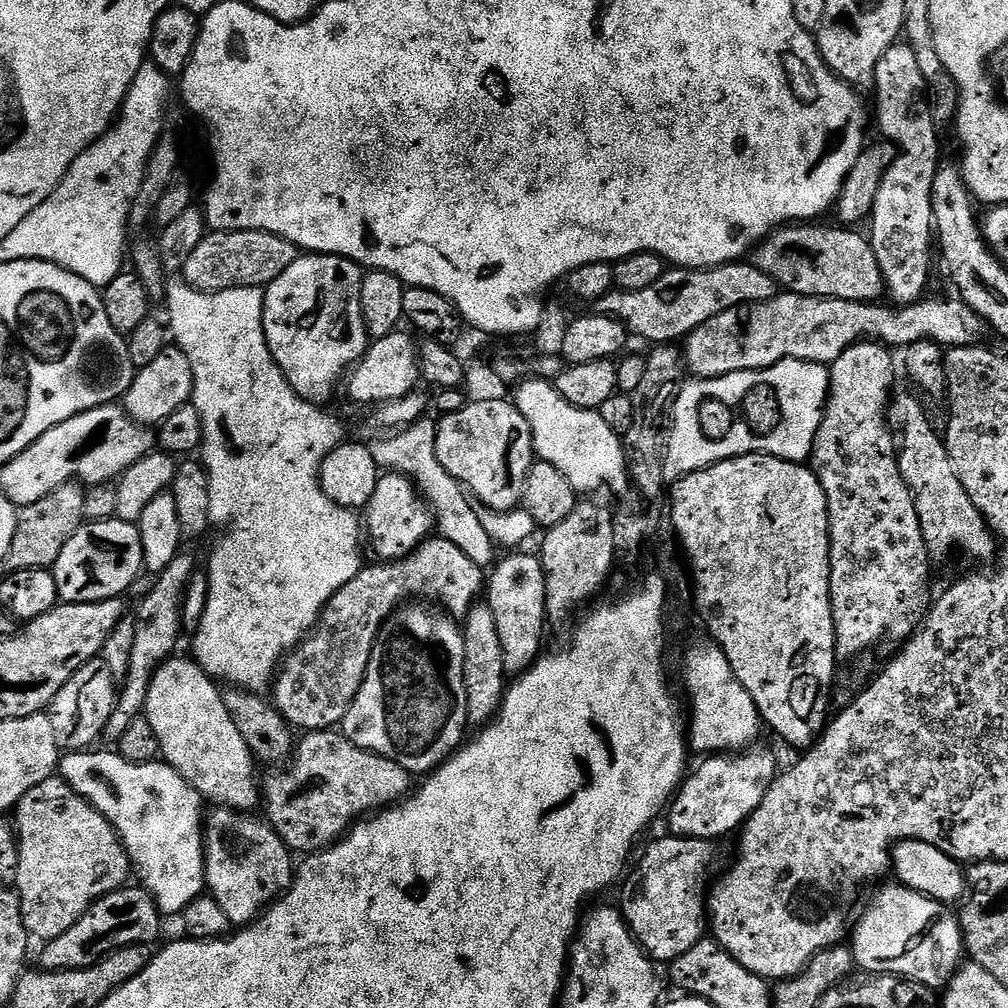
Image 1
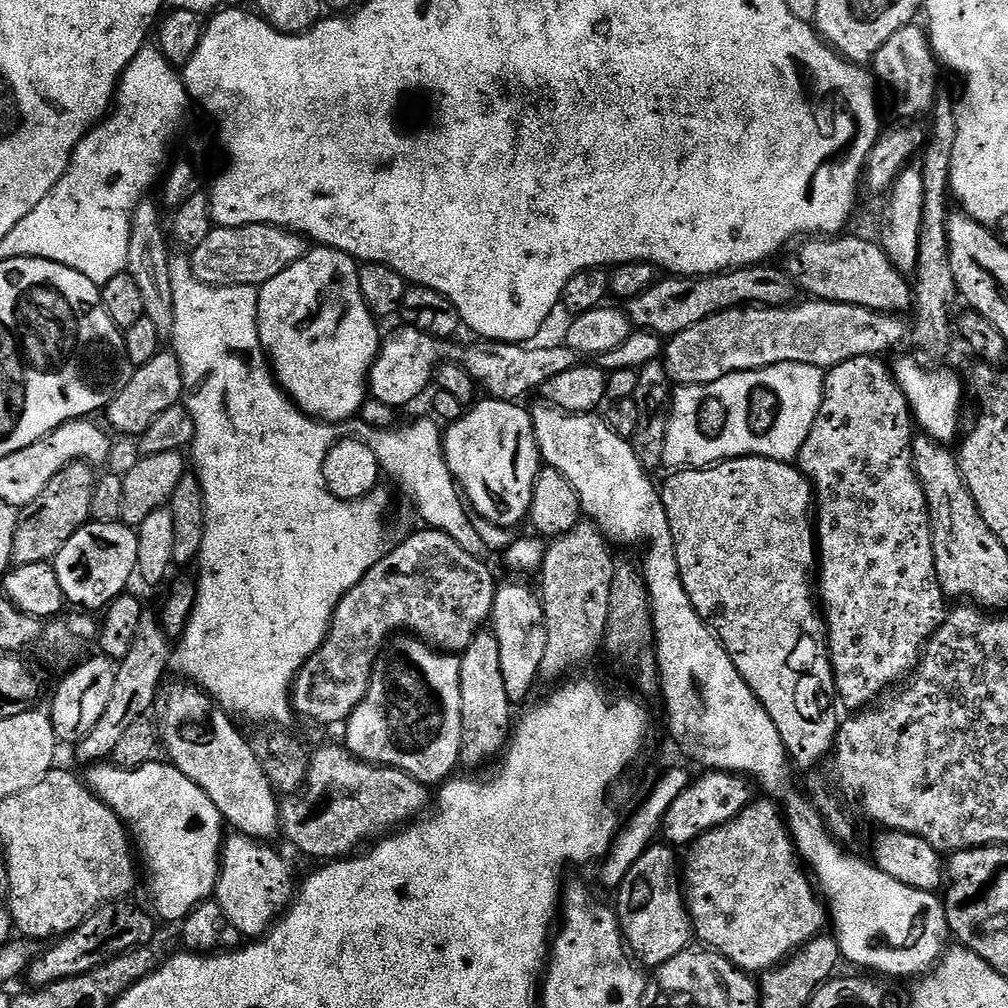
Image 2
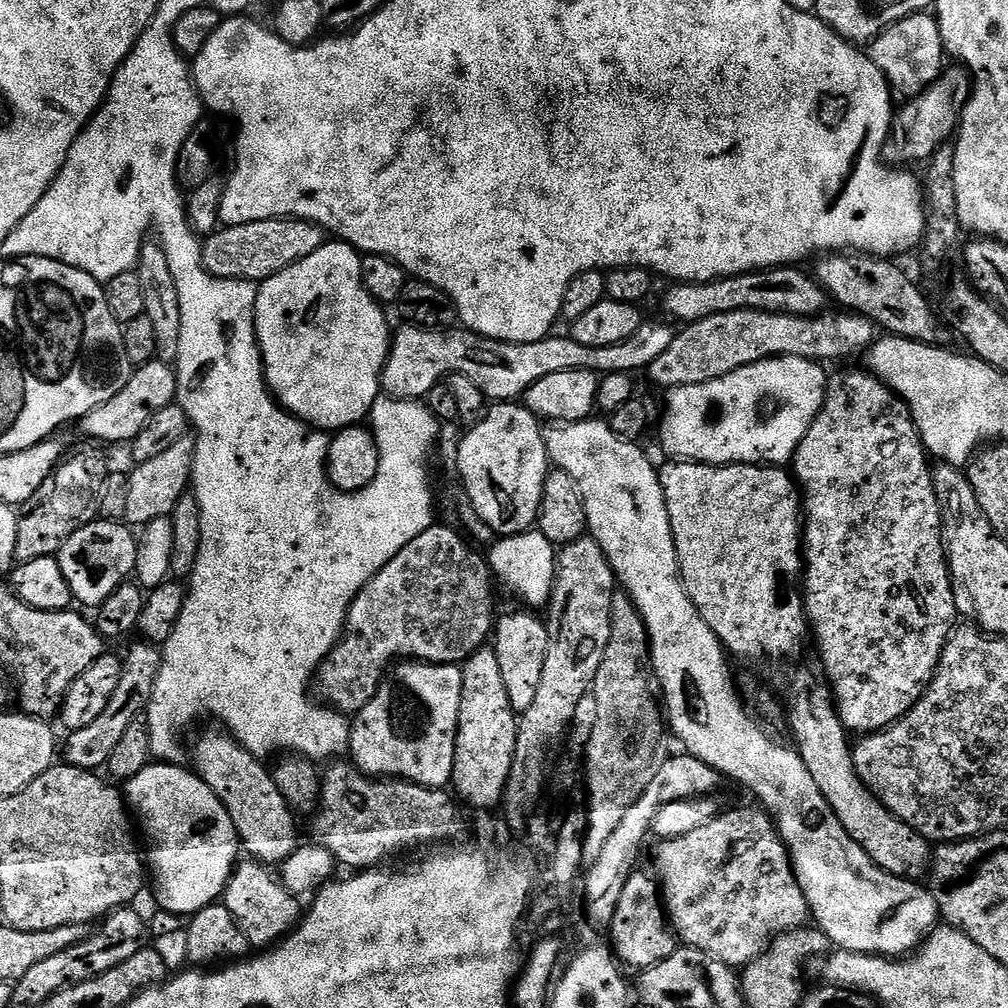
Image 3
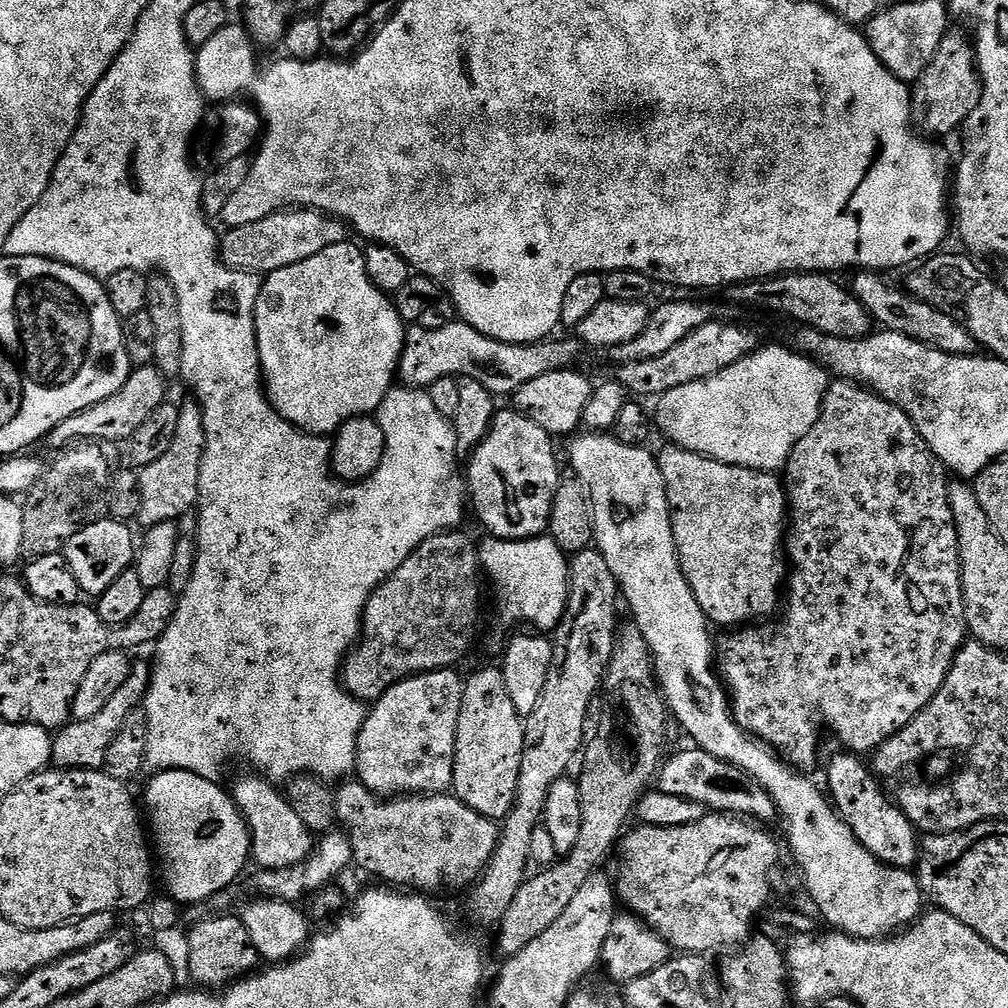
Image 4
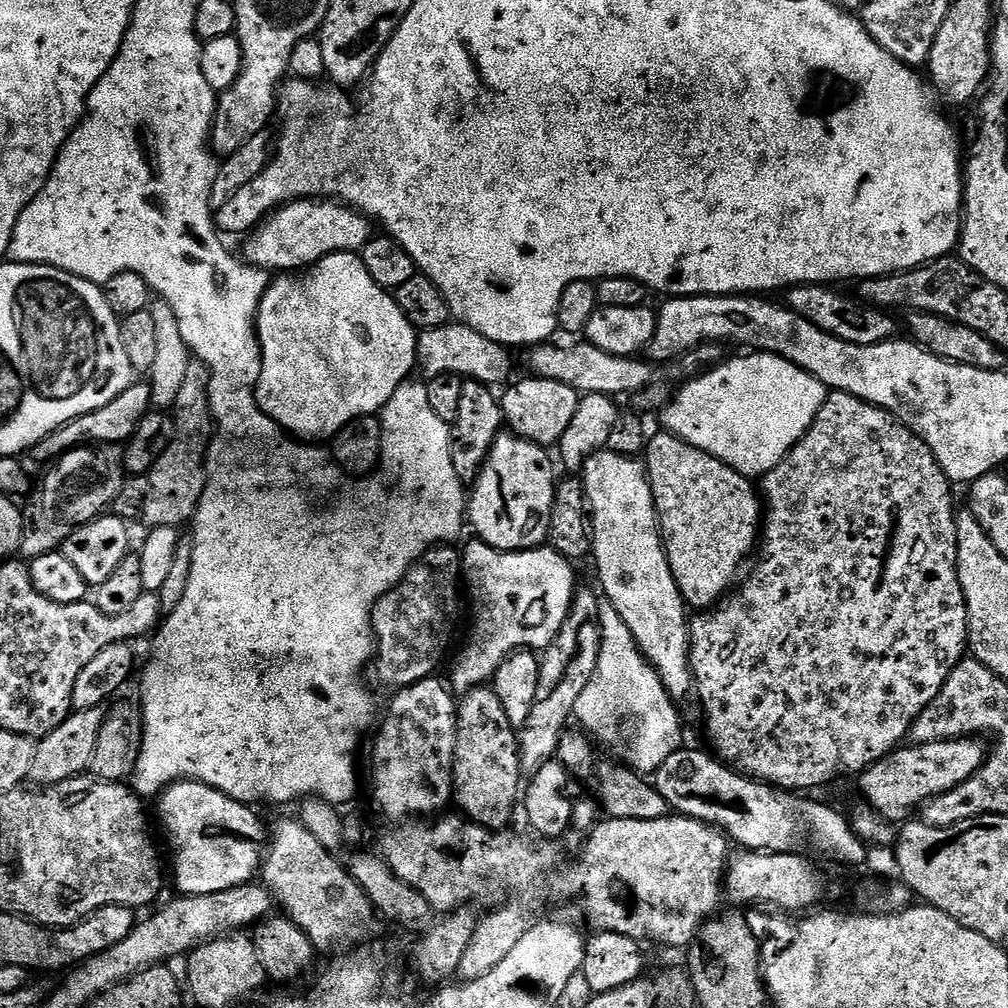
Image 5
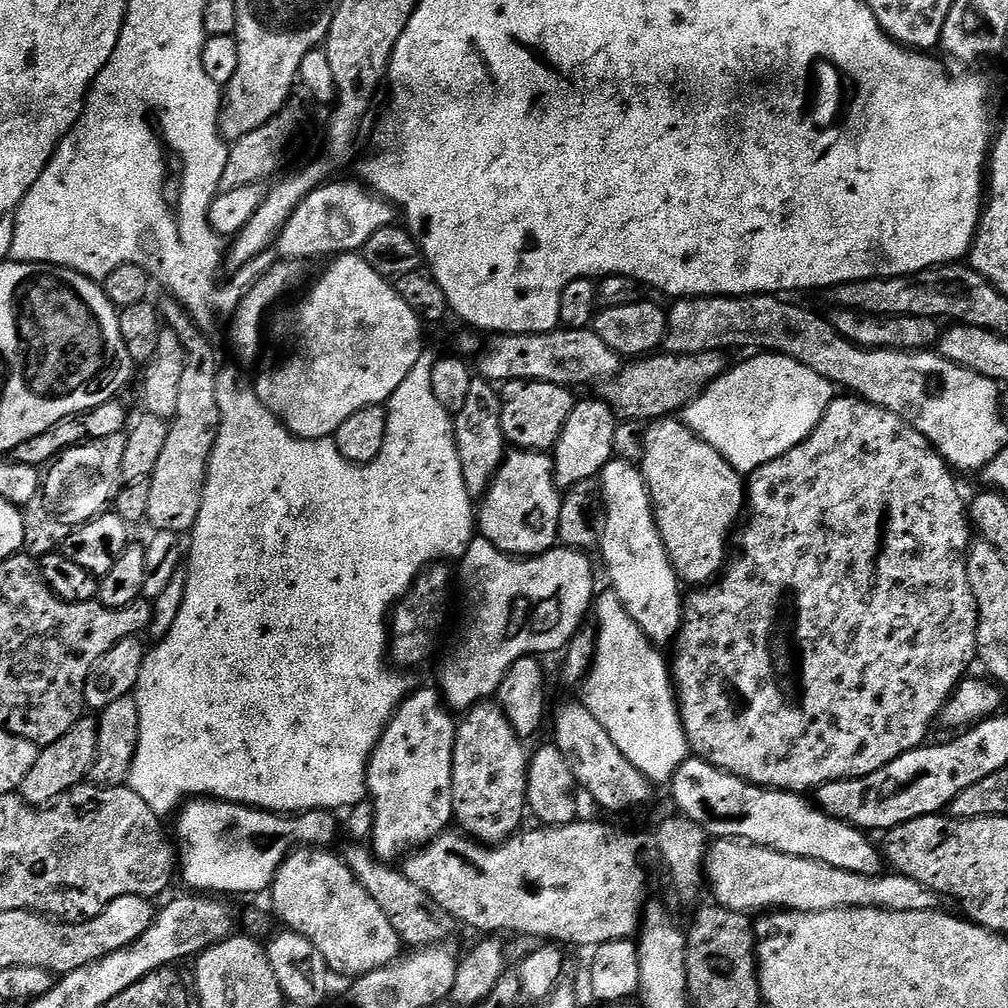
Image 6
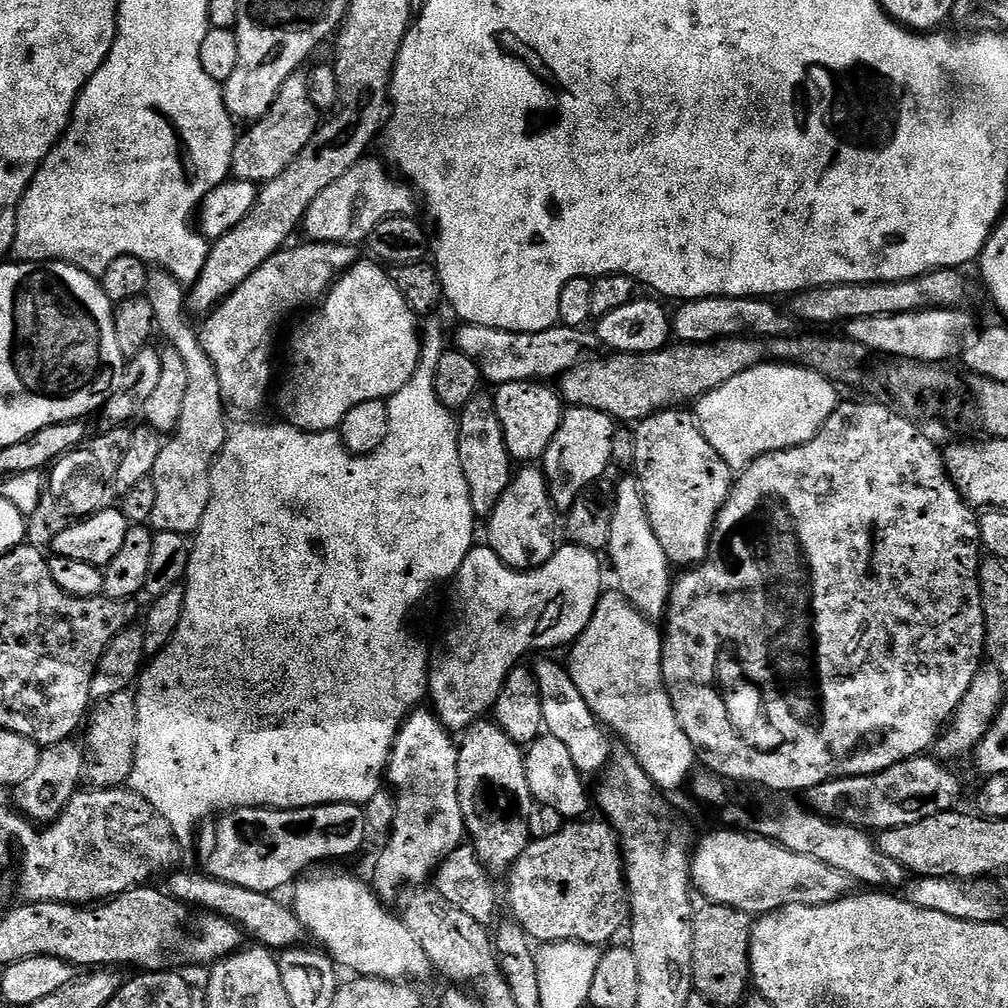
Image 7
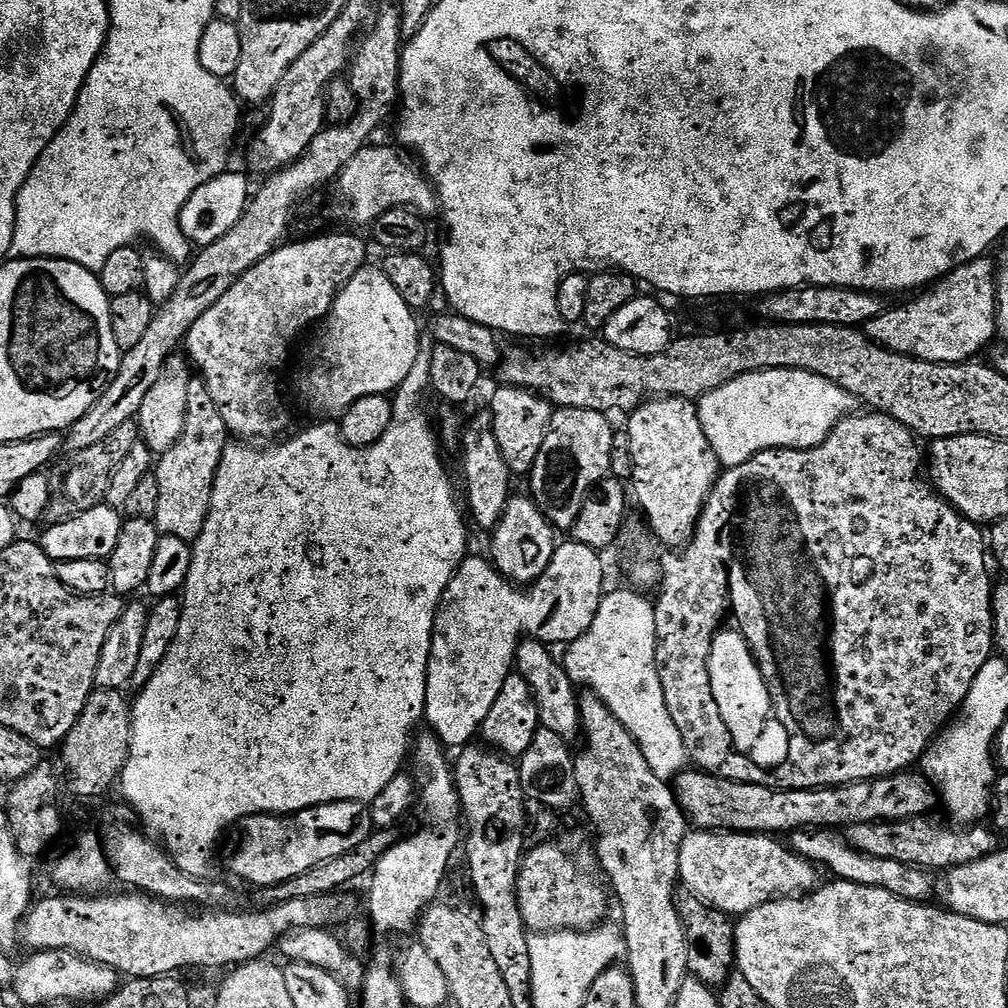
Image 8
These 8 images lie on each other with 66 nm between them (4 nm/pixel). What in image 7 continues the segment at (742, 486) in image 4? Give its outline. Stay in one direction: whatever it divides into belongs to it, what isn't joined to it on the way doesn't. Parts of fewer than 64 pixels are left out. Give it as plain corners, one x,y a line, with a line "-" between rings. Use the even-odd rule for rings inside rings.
668,408
664,412
656,412
653,416
639,421
634,428
636,434
636,467
635,479
644,496
646,514
650,518
650,526
654,529
662,550
666,550
669,565
681,564
687,570
699,566
708,557
708,547
712,541
712,527
716,525
716,515
722,510
728,492
734,483
733,469
706,442
700,425
691,411

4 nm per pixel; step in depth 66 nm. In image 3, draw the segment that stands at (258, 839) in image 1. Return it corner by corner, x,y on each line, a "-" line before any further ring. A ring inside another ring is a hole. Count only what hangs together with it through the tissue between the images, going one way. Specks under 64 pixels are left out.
251,858
237,863
236,871
224,888
222,903
230,914
234,914
234,922
242,926
242,934
246,934
249,945
256,950
267,949
283,940
302,919
301,897
286,887
281,873
275,867

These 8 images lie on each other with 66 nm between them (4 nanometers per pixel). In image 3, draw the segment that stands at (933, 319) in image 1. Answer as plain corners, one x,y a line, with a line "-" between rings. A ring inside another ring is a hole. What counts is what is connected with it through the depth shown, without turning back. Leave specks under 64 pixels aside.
753,308
714,314
681,327
674,342
646,370
663,390
698,386
714,382
742,366
769,360
775,356
797,356
807,360
844,360
855,352
863,353
878,339
878,329
864,316
847,310
825,311
818,316
787,316
781,312
756,312

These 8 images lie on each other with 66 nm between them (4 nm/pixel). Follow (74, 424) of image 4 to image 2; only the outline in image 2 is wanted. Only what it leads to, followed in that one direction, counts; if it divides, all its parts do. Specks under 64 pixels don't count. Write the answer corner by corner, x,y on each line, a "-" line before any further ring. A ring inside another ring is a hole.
162,350
150,362
139,365
132,373
132,380
108,403
106,415
107,427
113,433
121,432
124,436
138,438
170,406
181,403
184,399
184,375
175,352

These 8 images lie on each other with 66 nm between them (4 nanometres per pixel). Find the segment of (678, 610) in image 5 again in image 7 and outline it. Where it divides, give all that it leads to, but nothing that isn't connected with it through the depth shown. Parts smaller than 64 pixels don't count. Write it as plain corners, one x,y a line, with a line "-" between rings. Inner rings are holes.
635,479
624,480
614,488
616,501
610,522
610,542
606,556
612,559
612,568
616,571
619,591
624,593
630,603
642,613
647,620
659,621
668,611
668,595
672,593
673,573
666,558
666,550
654,535
650,518
646,514
644,496
-
660,616
660,617
659,617

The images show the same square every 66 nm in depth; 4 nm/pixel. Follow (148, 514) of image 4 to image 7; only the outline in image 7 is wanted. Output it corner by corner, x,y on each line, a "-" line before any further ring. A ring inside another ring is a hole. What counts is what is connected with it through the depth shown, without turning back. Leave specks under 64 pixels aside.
163,270
148,273
145,298
154,306
157,333
168,336
167,343
178,354
182,354
182,363
186,366
186,395
182,401
182,418
178,426
161,443
158,462
154,462
151,479
158,494
154,501
154,514
150,521
156,532
173,532
185,538
191,537
200,529
206,506
210,506
212,493
212,467
216,464
224,443
228,440
230,423
224,417
226,401
218,386
218,372
210,354
202,350
200,333
188,319
190,313
186,307
186,288

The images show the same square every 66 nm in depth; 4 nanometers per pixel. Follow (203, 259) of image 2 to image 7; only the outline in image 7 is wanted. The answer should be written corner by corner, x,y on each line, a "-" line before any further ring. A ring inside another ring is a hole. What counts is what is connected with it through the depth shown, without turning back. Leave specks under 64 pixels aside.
365,158
358,161
354,167
346,170
346,174
342,174
342,178
338,178
338,182
326,186
326,190
322,190
322,194
318,194
318,198
314,198
314,202
310,202
310,210
306,210
304,215
302,232
308,235
305,237
311,243
360,246
367,241
368,235
372,233
374,226
378,226
378,222
386,222
386,218
394,218
395,216
415,217
417,215
418,197
415,191
403,179
393,175
383,159
372,159

